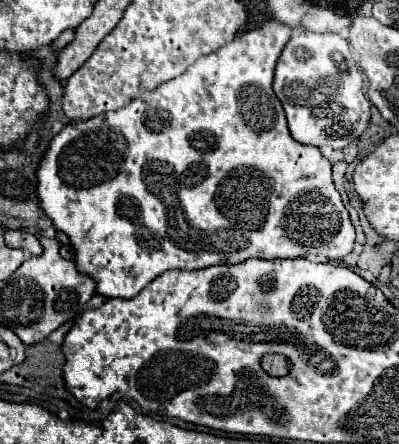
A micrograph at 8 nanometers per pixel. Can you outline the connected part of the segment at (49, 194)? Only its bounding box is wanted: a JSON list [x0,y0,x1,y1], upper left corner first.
[37,21,355,297]

